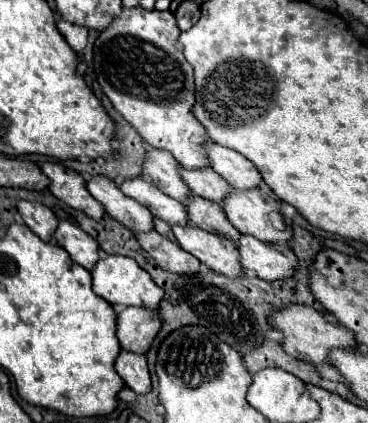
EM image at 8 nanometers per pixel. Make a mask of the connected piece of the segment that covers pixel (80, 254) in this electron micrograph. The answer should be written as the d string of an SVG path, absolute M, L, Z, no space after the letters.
M60 221L54 233L54 239L62 249L70 253L72 261L82 265L84 269L90 271L98 261L98 243L78 225L70 221Z

